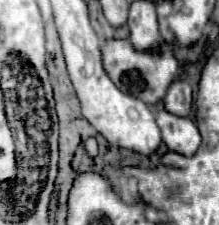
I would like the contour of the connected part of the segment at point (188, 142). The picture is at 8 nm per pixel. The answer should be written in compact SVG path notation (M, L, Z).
M165 110L157 112L157 126L161 128L161 136L165 146L171 152L193 156L201 144L201 134L191 118L181 118L169 114Z

